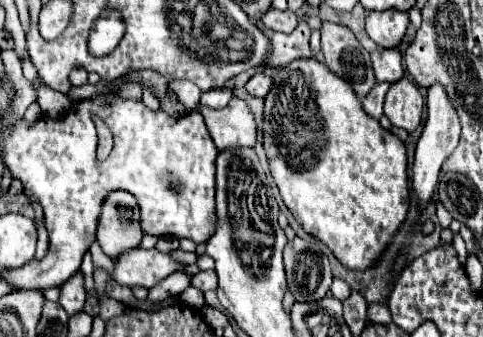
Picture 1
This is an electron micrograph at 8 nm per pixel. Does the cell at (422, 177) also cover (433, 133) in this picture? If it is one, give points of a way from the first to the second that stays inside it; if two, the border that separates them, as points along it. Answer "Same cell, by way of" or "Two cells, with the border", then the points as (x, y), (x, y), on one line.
Same cell, by way of (420, 175)

